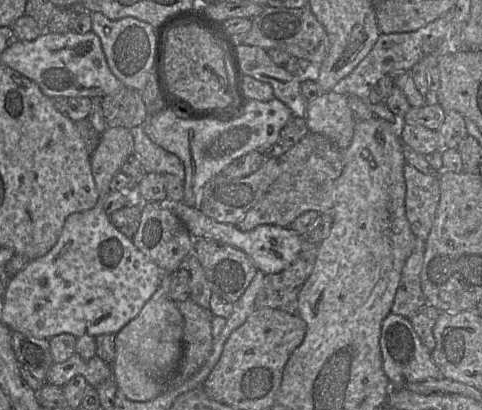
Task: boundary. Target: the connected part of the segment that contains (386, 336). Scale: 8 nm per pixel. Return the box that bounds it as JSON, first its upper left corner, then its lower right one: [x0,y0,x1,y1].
[380,312,441,388]

